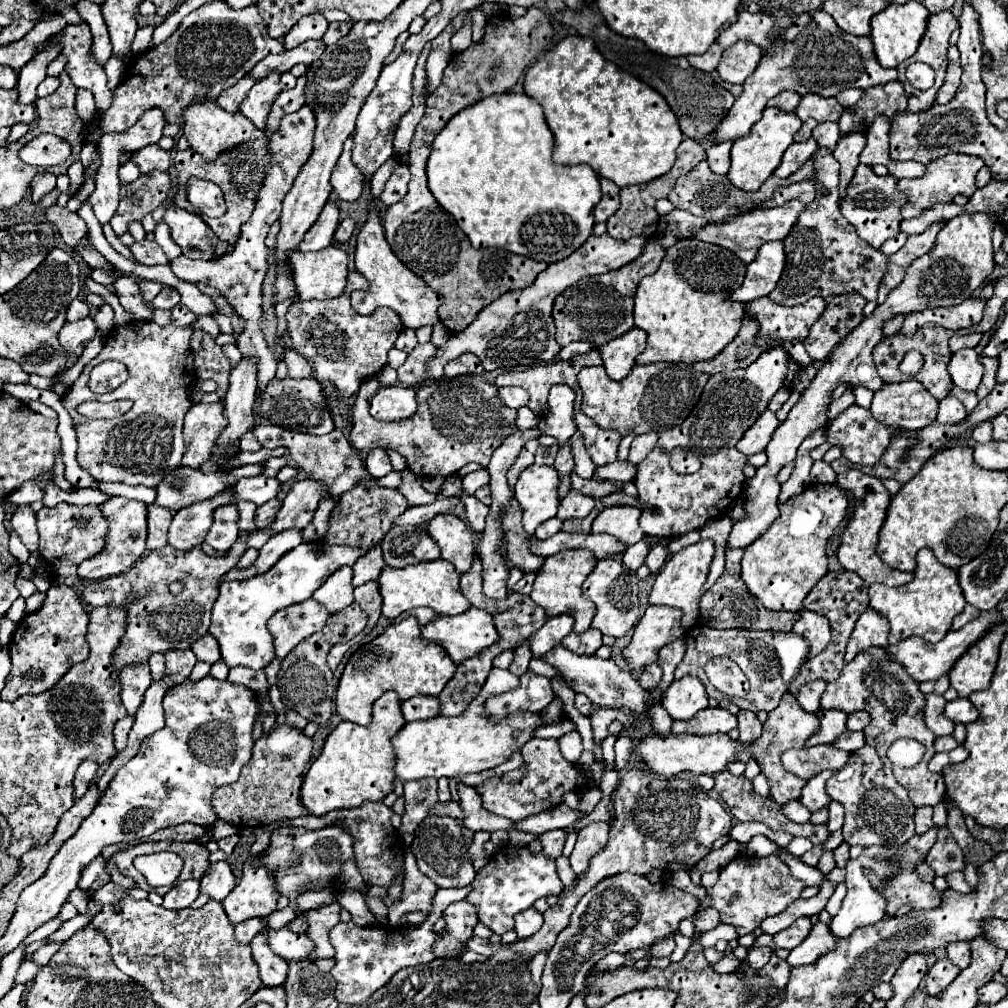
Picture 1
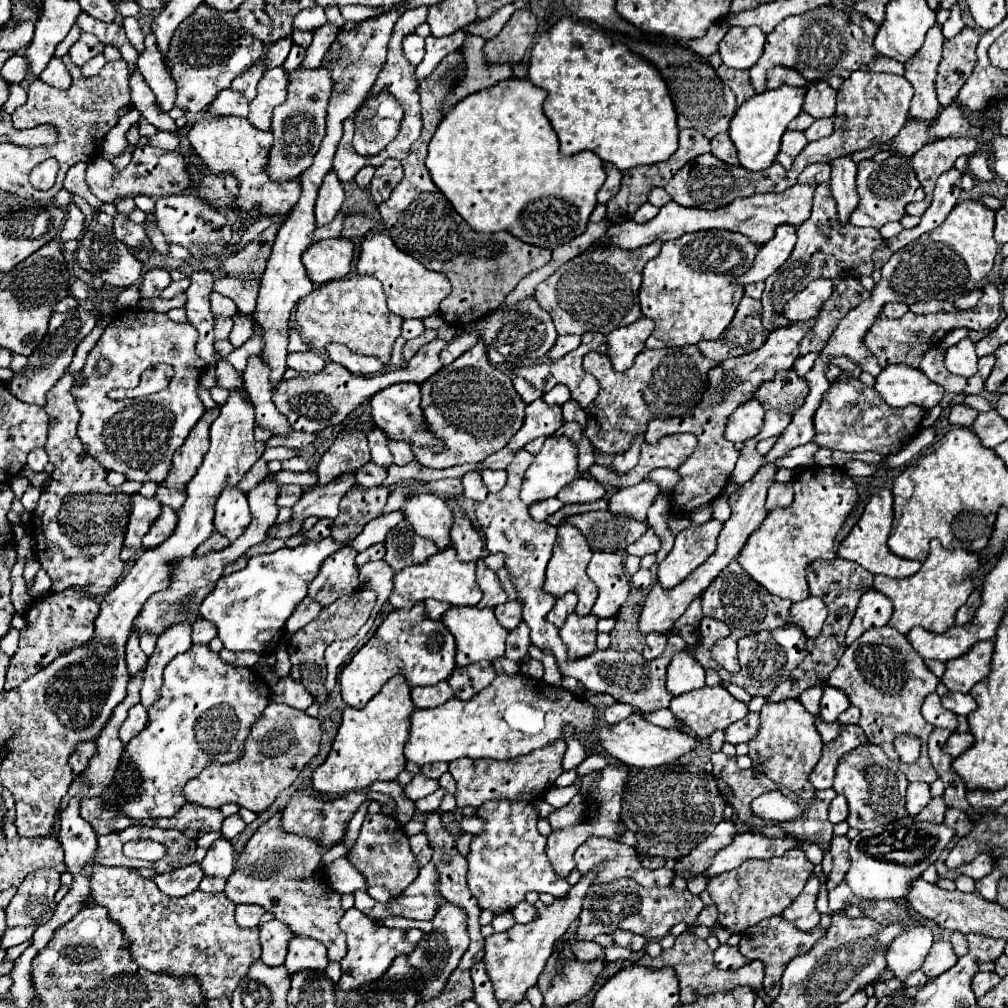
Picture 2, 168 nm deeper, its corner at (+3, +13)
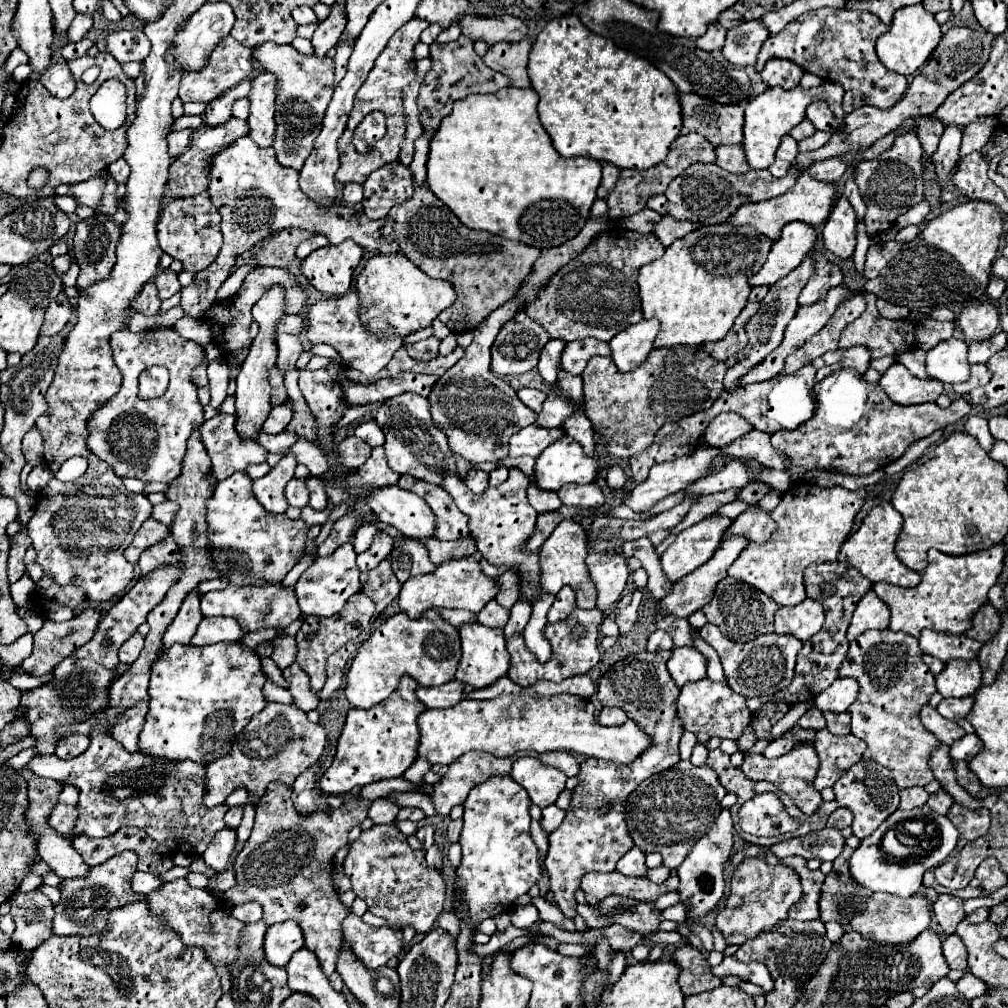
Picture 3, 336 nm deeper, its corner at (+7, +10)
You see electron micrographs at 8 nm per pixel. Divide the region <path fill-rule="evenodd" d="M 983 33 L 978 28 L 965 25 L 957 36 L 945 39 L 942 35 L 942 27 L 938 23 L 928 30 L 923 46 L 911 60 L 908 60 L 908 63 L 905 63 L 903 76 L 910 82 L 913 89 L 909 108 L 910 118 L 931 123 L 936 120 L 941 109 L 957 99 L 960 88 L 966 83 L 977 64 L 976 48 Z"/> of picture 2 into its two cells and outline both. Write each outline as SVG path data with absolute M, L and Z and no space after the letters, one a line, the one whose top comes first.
M936 23L926 33L925 42L920 50L908 63L905 63L906 80L913 89L913 98L910 103L909 117L931 123L936 120L941 111L937 100L935 80L937 67L942 58L945 36L942 27Z
M965 25L957 36L945 39L935 80L941 109L957 99L960 88L974 71L977 64L976 48L983 33L978 28Z

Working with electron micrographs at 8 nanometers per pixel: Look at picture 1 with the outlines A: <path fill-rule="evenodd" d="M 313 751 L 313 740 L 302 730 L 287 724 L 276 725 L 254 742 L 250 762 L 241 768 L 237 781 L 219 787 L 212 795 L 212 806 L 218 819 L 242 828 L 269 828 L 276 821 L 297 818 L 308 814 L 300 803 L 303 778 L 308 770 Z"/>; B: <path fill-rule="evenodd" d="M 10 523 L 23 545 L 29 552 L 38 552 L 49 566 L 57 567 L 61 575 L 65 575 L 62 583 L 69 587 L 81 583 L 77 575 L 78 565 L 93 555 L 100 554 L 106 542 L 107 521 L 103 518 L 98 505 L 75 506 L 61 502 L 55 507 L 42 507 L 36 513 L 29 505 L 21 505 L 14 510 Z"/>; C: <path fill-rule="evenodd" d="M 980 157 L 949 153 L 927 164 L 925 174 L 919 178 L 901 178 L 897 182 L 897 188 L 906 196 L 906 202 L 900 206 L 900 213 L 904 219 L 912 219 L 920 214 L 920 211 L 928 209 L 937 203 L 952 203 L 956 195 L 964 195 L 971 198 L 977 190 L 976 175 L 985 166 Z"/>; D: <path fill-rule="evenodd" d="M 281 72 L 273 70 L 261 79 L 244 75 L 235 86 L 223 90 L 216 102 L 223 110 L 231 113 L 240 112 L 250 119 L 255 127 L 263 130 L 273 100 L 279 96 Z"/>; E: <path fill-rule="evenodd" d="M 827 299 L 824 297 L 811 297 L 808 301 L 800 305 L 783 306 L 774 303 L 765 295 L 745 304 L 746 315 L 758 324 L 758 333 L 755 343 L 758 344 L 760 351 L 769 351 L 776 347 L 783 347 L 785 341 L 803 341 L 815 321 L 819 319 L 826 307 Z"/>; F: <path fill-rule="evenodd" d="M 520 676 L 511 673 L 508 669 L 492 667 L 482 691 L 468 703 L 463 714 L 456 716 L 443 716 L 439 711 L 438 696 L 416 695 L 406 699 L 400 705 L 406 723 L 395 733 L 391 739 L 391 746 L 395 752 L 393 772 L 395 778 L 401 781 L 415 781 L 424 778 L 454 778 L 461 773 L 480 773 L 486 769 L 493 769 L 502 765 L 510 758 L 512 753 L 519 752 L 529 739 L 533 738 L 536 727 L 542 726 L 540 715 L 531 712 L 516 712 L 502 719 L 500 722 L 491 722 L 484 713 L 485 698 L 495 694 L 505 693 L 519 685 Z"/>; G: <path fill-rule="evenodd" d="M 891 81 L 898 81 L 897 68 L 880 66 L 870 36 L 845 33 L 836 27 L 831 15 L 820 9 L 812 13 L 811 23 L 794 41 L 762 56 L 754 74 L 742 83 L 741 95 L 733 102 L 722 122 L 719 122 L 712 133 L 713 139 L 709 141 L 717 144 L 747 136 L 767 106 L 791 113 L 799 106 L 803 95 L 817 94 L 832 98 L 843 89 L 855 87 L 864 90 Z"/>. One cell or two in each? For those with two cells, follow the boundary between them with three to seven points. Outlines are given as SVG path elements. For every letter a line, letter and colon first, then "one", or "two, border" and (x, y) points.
A: one
B: two, border (36, 513), (35, 525), (39, 537), (38, 551)
C: one
D: two, border (256, 80), (238, 104), (238, 111)
E: one
F: two, border (439, 714), (426, 719), (406, 722)
G: two, border (800, 96), (792, 90), (783, 90), (773, 96), (766, 103), (768, 105)

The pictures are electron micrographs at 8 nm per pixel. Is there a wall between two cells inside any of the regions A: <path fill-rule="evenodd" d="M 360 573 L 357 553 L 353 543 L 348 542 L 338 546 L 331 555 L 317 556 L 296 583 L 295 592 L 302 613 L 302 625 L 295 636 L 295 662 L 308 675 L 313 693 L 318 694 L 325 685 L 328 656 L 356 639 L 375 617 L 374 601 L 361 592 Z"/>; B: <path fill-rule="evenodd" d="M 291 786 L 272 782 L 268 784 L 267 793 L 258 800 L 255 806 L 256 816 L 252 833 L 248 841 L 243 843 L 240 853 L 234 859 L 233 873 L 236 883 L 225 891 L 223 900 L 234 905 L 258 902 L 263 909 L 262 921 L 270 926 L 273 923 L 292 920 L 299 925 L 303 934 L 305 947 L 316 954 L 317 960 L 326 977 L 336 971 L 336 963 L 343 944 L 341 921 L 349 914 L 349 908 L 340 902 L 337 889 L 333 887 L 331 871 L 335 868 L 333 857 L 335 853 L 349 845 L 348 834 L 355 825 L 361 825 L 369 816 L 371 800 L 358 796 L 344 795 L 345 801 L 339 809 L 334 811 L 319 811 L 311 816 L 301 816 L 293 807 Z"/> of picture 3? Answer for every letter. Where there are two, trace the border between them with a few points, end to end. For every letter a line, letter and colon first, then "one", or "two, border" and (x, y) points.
A: two, border (360, 592), (354, 593), (334, 614), (329, 616), (311, 614), (302, 617)
B: one

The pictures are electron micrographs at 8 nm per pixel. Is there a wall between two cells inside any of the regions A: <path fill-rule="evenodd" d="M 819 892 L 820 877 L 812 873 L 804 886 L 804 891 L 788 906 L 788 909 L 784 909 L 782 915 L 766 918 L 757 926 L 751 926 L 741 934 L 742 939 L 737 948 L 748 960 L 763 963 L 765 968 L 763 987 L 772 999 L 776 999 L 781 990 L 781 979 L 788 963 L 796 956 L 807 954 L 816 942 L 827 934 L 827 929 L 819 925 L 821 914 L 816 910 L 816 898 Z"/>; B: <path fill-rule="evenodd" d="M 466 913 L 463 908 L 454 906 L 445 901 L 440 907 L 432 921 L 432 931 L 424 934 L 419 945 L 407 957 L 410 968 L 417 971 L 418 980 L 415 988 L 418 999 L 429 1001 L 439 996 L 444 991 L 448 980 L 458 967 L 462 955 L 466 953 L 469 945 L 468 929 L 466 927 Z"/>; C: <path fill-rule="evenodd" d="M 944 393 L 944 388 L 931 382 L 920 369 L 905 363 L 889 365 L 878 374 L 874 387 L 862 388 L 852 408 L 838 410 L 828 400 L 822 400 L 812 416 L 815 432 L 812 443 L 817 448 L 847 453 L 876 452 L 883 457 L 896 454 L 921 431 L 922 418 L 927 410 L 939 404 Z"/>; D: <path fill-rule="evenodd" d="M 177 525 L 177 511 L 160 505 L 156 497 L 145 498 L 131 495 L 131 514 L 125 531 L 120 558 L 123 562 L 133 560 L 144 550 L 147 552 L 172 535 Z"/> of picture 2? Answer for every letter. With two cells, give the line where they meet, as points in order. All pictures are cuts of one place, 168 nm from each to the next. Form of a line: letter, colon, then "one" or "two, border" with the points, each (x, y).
A: two, border (781, 916), (804, 930), (811, 929), (816, 924), (818, 925)
B: one
C: two, border (874, 387), (873, 389), (893, 407), (916, 404), (926, 411)
D: two, border (163, 506), (160, 509), (159, 516), (141, 540), (143, 549)

